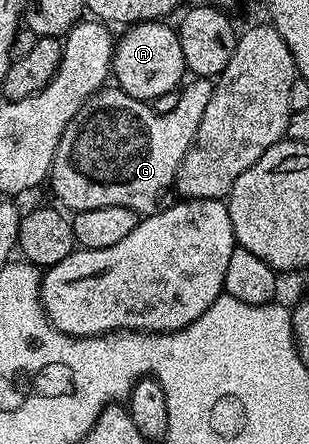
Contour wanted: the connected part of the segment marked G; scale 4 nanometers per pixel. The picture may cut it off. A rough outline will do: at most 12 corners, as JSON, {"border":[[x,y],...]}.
{"border":[[214,83],[179,104],[102,88],[59,140],[66,211],[138,216],[176,183]]}

